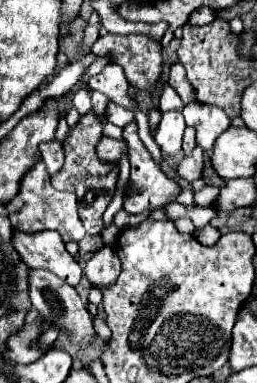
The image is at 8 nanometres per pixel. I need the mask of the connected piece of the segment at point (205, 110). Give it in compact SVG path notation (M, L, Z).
M190 102L184 106L182 114L186 124L196 128L196 142L204 152L210 152L218 134L230 126L230 118L224 114L224 110L212 104Z

